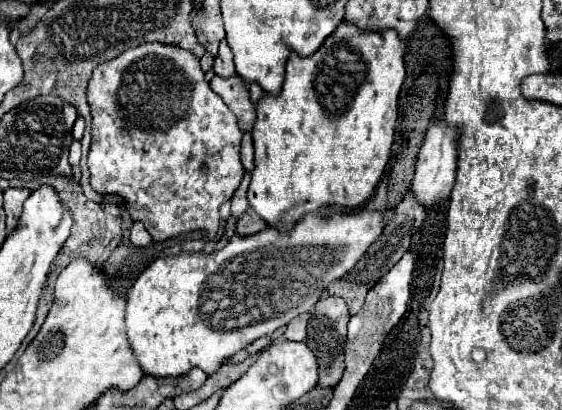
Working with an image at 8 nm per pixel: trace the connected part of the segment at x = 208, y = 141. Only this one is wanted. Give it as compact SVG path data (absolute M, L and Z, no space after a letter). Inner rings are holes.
M145 43L141 47L133 47L129 51L123 51L111 61L103 61L95 71L87 87L87 101L91 105L91 115L93 115L93 141L89 149L89 173L91 173L91 187L99 193L113 193L121 195L127 203L127 209L133 217L133 221L143 221L147 231L153 235L155 241L167 241L171 237L205 229L207 239L213 239L221 227L221 217L219 217L219 207L229 201L239 187L243 179L243 165L239 159L239 145L241 145L241 129L237 125L235 115L229 111L229 107L223 103L223 99L209 87L209 81L205 79L205 73L201 69L199 57L195 57L191 51L181 49L181 47L169 47L163 43ZM207 163L207 173L201 171L201 165Z

